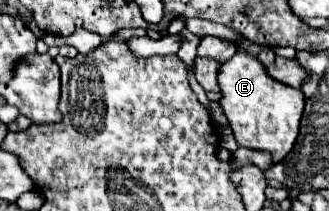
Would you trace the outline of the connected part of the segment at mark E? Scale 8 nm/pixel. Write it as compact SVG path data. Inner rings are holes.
M239 49L231 61L225 61L219 69L219 87L221 87L221 107L225 117L231 123L237 145L267 151L273 163L279 163L295 145L299 135L299 121L303 115L303 93L301 89L283 85L271 77L267 77L265 67Z

